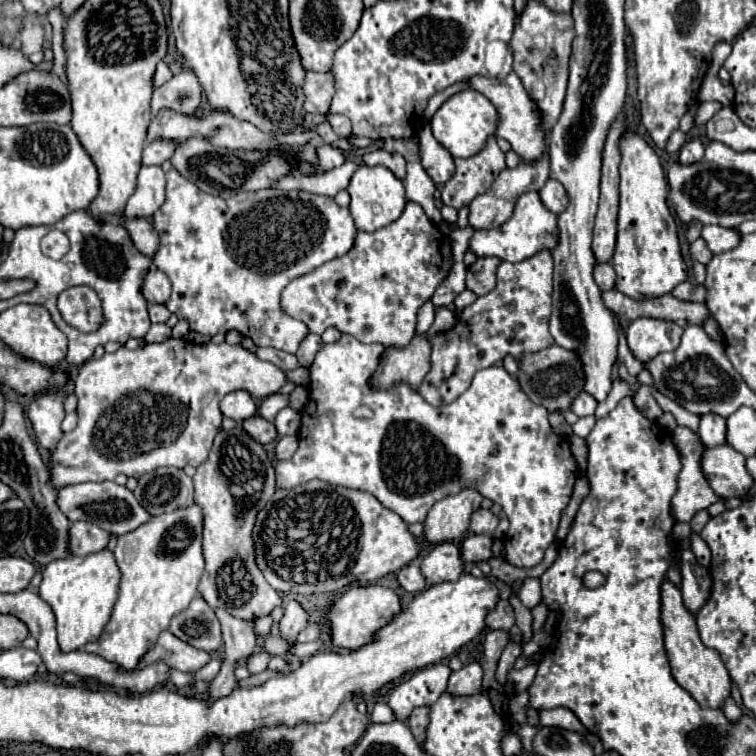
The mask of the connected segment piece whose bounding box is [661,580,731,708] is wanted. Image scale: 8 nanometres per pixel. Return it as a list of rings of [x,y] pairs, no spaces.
[[[665,580],[661,586],[661,622],[665,632],[665,650],[671,662],[671,674],[675,682],[685,688],[701,708],[723,708],[725,700],[731,696],[729,672],[721,662],[719,654],[701,642],[695,616],[685,610],[681,590],[675,588],[669,580]]]

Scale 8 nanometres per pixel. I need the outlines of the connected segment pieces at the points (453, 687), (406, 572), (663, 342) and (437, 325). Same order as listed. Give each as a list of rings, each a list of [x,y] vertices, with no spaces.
[[[467,662],[461,670],[451,674],[447,692],[451,692],[451,694],[477,694],[477,692],[481,692],[481,682],[483,682],[481,664]]]
[[[415,564],[405,566],[405,568],[397,574],[397,580],[399,580],[399,584],[401,584],[407,592],[411,592],[411,594],[423,592],[423,590],[427,588],[427,580],[425,580],[425,576],[421,574],[419,566],[415,566]]]
[[[637,318],[627,328],[627,344],[635,358],[643,364],[653,360],[661,352],[677,350],[681,342],[683,328],[675,322],[655,320],[655,318]]]
[[[439,308],[435,312],[435,322],[431,324],[429,328],[429,334],[437,334],[437,332],[445,332],[445,330],[451,330],[455,326],[455,312],[451,308]]]

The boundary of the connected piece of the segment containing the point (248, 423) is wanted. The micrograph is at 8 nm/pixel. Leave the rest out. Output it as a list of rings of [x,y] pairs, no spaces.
[[[261,416],[247,418],[247,420],[243,422],[243,430],[245,430],[255,442],[259,442],[259,444],[263,444],[263,446],[275,442],[275,438],[277,438],[277,430],[275,430],[273,422],[269,422],[269,420],[261,418]]]

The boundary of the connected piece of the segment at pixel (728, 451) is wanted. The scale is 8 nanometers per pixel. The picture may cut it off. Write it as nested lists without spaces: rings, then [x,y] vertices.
[[[729,444],[705,448],[701,468],[711,488],[725,500],[745,496],[755,482],[745,468],[745,456],[735,448],[731,448]]]

